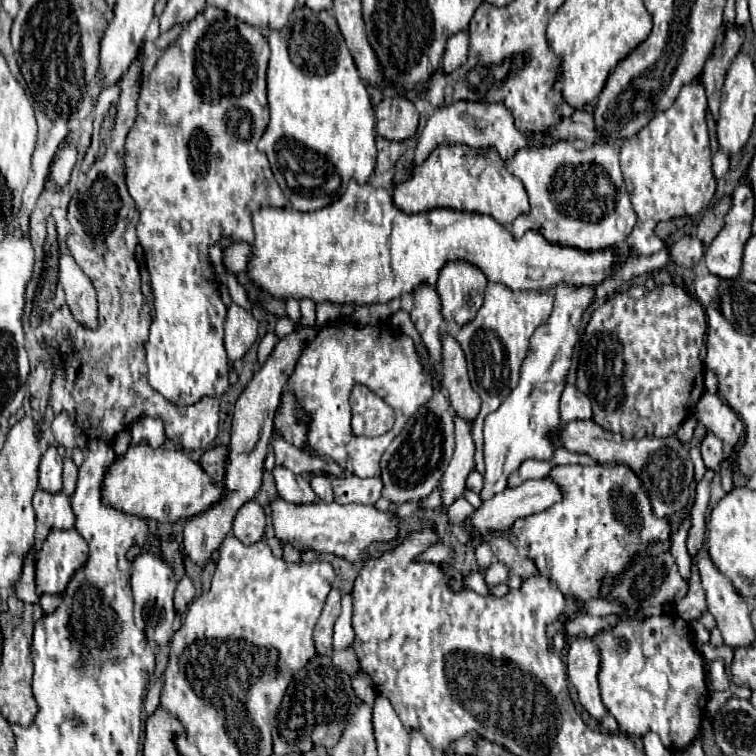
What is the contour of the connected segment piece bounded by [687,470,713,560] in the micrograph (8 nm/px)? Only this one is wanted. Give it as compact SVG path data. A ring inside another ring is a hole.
M707 470L703 480L697 484L697 498L695 498L695 506L691 510L691 530L689 530L689 538L687 538L687 550L689 556L693 560L693 556L697 554L703 536L705 536L705 512L707 512L707 504L709 504L709 484L713 478L713 470Z

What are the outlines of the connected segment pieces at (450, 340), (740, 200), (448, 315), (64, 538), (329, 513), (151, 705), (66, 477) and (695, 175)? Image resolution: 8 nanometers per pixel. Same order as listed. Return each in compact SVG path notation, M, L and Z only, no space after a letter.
M443 336L443 388L449 394L455 416L473 422L479 414L481 398L473 392L461 346L453 336Z
M743 180L737 190L733 192L733 206L729 210L729 214L725 216L725 228L719 232L719 236L711 242L707 254L705 254L705 262L707 268L713 276L723 278L723 280L735 280L741 276L741 258L743 258L743 246L751 236L751 222L753 222L753 194L751 188L747 186L747 182Z
M465 260L447 262L437 280L445 322L455 322L457 326L471 322L483 304L485 288L487 276L475 264Z
M51 530L39 548L37 566L37 594L65 592L73 574L87 564L89 550L83 536L71 530Z
M275 498L269 502L271 516L273 516L273 528L275 538L279 544L291 544L297 552L313 550L317 554L335 554L337 558L343 558L351 564L359 562L361 554L367 552L375 542L395 542L401 538L401 518L391 512L381 512L375 506L363 506L363 504L325 504L325 502L313 502L313 504L291 504L283 498Z
M159 678L159 680L155 682L155 686L149 688L149 692L147 692L147 698L145 698L145 712L147 712L147 714L153 714L153 710L159 706L161 690L163 690L163 678Z
M63 460L63 492L71 496L75 492L75 486L77 486L77 466L75 466L73 460Z
M697 78L683 86L675 104L657 114L635 136L621 144L621 170L627 192L637 212L637 224L627 238L631 256L651 256L665 248L665 242L653 234L659 222L703 212L715 194L717 178L711 170L709 130L707 130L707 94Z

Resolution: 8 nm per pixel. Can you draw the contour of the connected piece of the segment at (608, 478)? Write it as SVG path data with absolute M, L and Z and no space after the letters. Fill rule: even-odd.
M557 466L549 478L559 482L563 500L531 518L521 518L513 532L521 546L527 546L539 572L557 580L565 598L597 598L597 582L603 576L619 574L649 542L665 540L671 534L669 522L651 514L647 494L627 466Z

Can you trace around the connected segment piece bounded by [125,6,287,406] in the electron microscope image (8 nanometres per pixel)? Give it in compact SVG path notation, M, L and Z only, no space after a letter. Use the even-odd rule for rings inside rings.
M207 6L203 12L199 12L181 32L177 42L173 42L163 56L157 60L157 66L151 72L149 82L143 86L139 100L137 100L137 120L135 126L127 134L125 142L125 174L129 174L129 194L137 204L139 210L139 222L137 222L137 236L139 244L143 246L145 260L147 260L147 270L151 274L151 288L155 296L155 318L151 324L151 336L145 344L147 348L147 366L149 366L149 384L165 396L169 402L177 406L191 406L197 404L205 396L221 398L227 388L229 388L229 360L225 354L223 346L223 322L225 322L225 304L219 296L219 290L215 286L215 276L213 268L209 262L209 246L213 242L219 242L221 236L229 236L233 240L241 240L251 244L253 238L253 226L251 226L251 212L263 206L277 206L283 208L287 206L287 198L279 184L275 182L275 176L271 172L271 166L267 162L267 156L257 150L257 142L261 140L263 132L267 130L269 122L269 110L267 110L267 92L265 92L265 70L267 70L267 60L269 60L269 44L263 38L261 30L239 22L237 18L231 18L219 8Z

